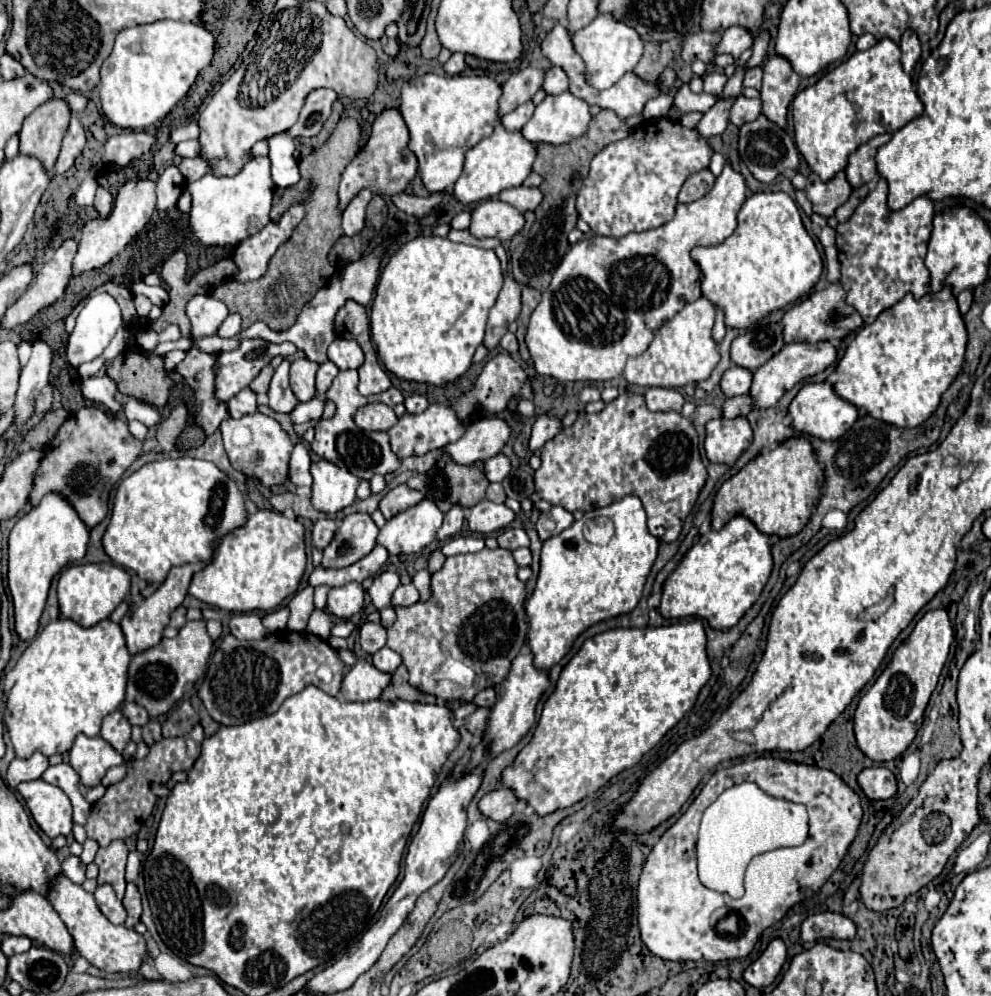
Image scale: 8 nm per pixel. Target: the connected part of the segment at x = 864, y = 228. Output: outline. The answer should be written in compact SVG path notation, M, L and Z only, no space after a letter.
M879 178L877 186L867 194L861 206L857 206L855 214L837 226L837 254L841 264L841 286L847 292L847 302L861 314L865 324L873 324L875 318L897 304L905 294L913 294L921 298L929 292L929 270L925 268L925 250L931 236L931 220L933 220L933 200L917 198L901 210L891 210L887 206L887 180Z

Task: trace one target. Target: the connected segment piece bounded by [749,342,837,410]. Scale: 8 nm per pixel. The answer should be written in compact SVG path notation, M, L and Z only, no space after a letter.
M817 342L817 344L787 344L781 352L777 352L765 366L757 368L753 372L753 384L749 390L749 396L753 398L753 408L771 408L779 402L779 398L789 392L795 384L799 384L805 378L811 378L819 372L823 372L827 366L831 366L837 360L837 348L831 342Z

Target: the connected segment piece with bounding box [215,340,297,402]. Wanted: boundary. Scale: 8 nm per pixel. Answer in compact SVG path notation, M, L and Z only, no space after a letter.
M243 340L235 352L219 352L215 358L215 398L227 402L239 390L247 388L251 380L275 356L291 356L297 346L291 342L269 344L265 340Z

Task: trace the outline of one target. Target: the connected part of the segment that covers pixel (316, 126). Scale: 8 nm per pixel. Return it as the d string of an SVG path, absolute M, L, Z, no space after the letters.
M327 88L313 90L307 96L307 102L301 110L297 124L289 130L289 136L293 136L293 138L297 138L297 136L305 136L305 138L317 136L321 132L325 120L329 118L331 106L333 106L335 100L337 100L337 94L333 90L327 90Z

